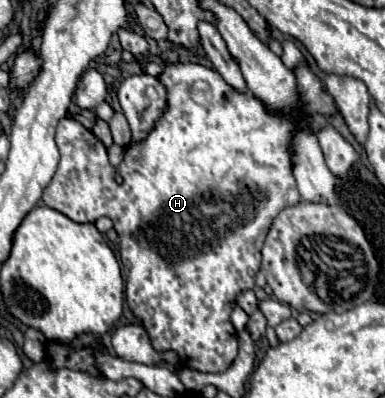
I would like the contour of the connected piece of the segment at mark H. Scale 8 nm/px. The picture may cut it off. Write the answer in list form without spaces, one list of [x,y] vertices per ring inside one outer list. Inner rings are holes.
[[[166,62],[166,70],[160,76],[160,80],[168,90],[168,108],[166,108],[164,116],[158,120],[158,124],[150,130],[150,134],[144,142],[130,144],[126,148],[124,162],[118,168],[110,166],[106,148],[94,136],[92,130],[84,128],[74,118],[62,118],[58,122],[56,134],[58,134],[58,148],[60,148],[60,164],[58,164],[54,178],[44,188],[42,200],[46,202],[46,206],[66,214],[68,218],[72,218],[74,222],[80,222],[80,224],[96,222],[100,216],[108,216],[114,222],[114,230],[120,236],[120,260],[122,260],[122,272],[124,272],[124,280],[126,280],[126,300],[146,302],[146,324],[152,324],[152,346],[156,350],[176,350],[184,358],[186,368],[194,368],[198,372],[224,372],[224,370],[228,370],[228,366],[234,362],[234,358],[238,354],[238,334],[230,322],[230,312],[236,304],[236,296],[244,288],[254,288],[254,276],[260,270],[260,250],[262,250],[266,232],[270,228],[270,220],[274,220],[274,216],[282,208],[286,208],[286,204],[296,204],[300,200],[300,194],[294,184],[294,176],[290,172],[290,136],[294,134],[294,120],[292,120],[292,116],[270,114],[266,110],[266,106],[258,98],[254,98],[250,92],[246,92],[246,94],[234,92],[234,88],[230,88],[230,84],[226,84],[226,80],[222,80],[222,76],[216,70],[204,68],[200,64]],[[200,82],[204,82],[208,86],[208,96],[204,96],[204,100],[198,102],[194,98],[192,90],[206,88],[206,86],[200,86]],[[114,174],[120,174],[124,178],[124,182],[120,186],[114,182]]]

